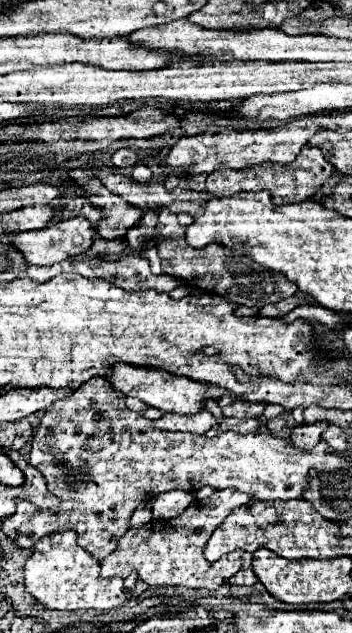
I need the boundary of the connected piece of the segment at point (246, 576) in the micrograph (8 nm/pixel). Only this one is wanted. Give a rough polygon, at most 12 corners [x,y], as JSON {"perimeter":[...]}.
{"perimeter":[[243,552],[241,570],[227,580],[229,584],[257,582],[251,570],[251,554]]}

